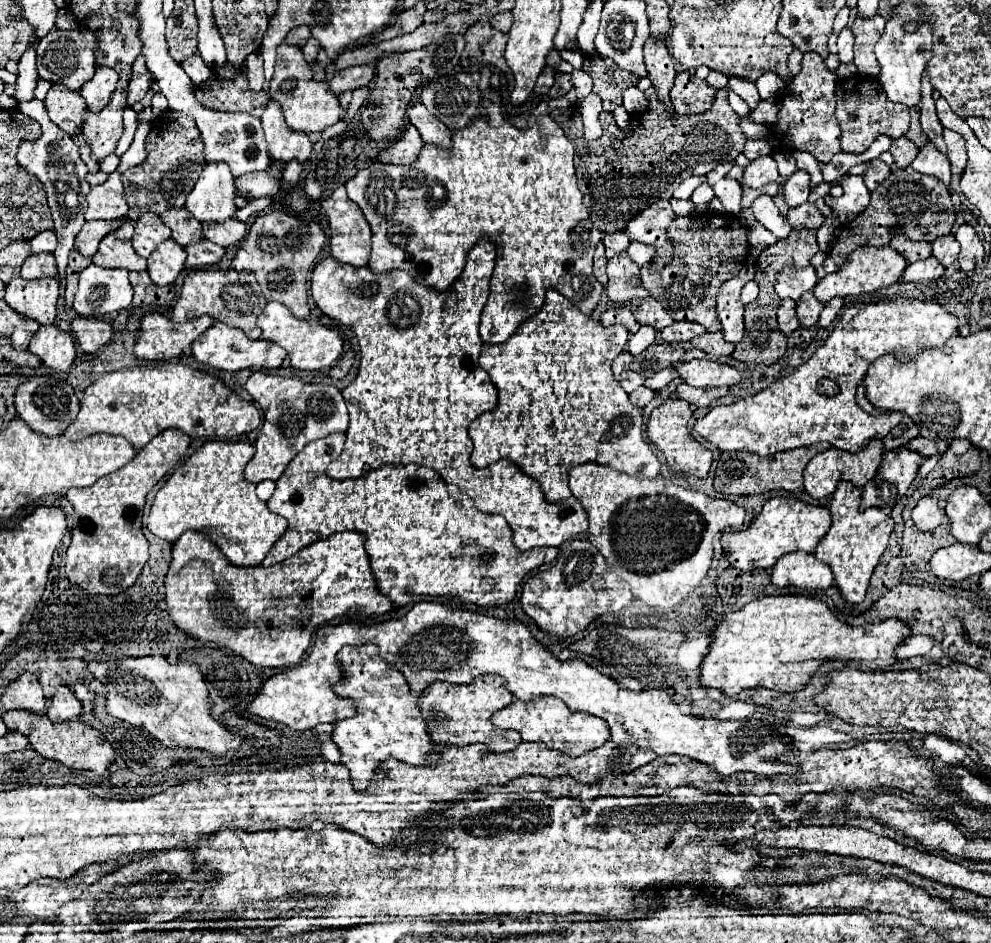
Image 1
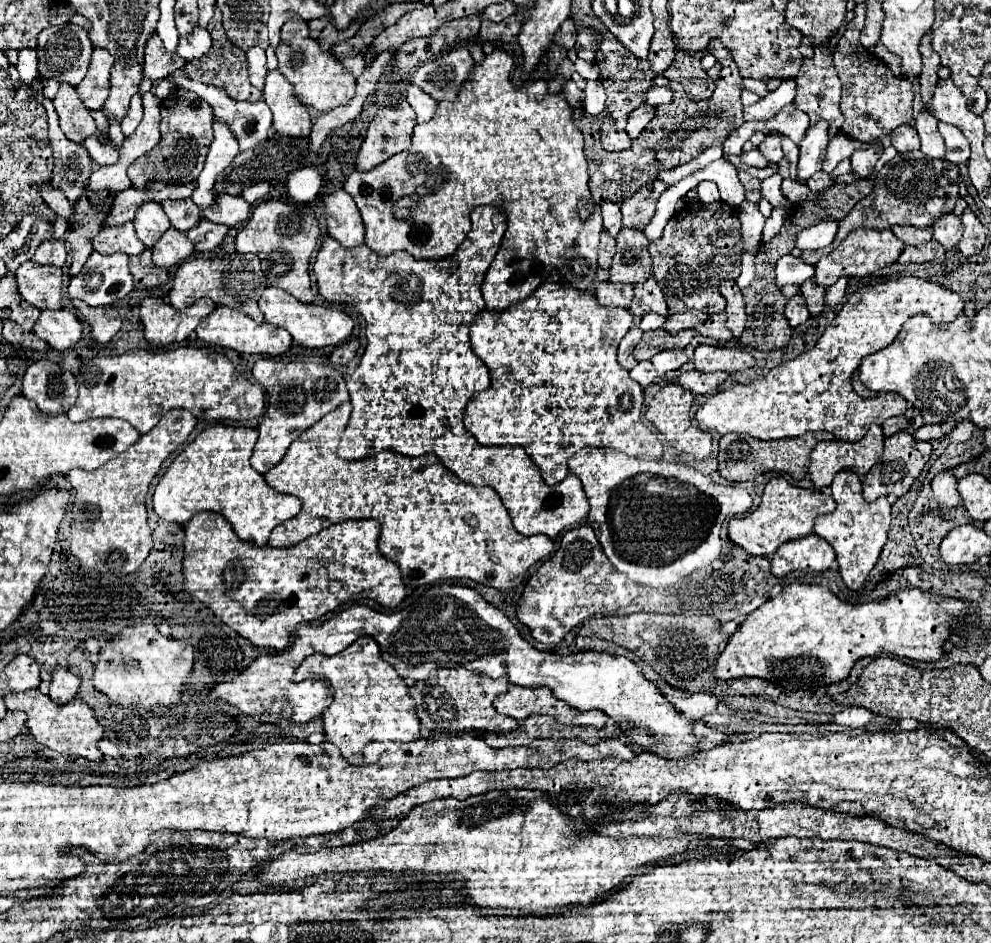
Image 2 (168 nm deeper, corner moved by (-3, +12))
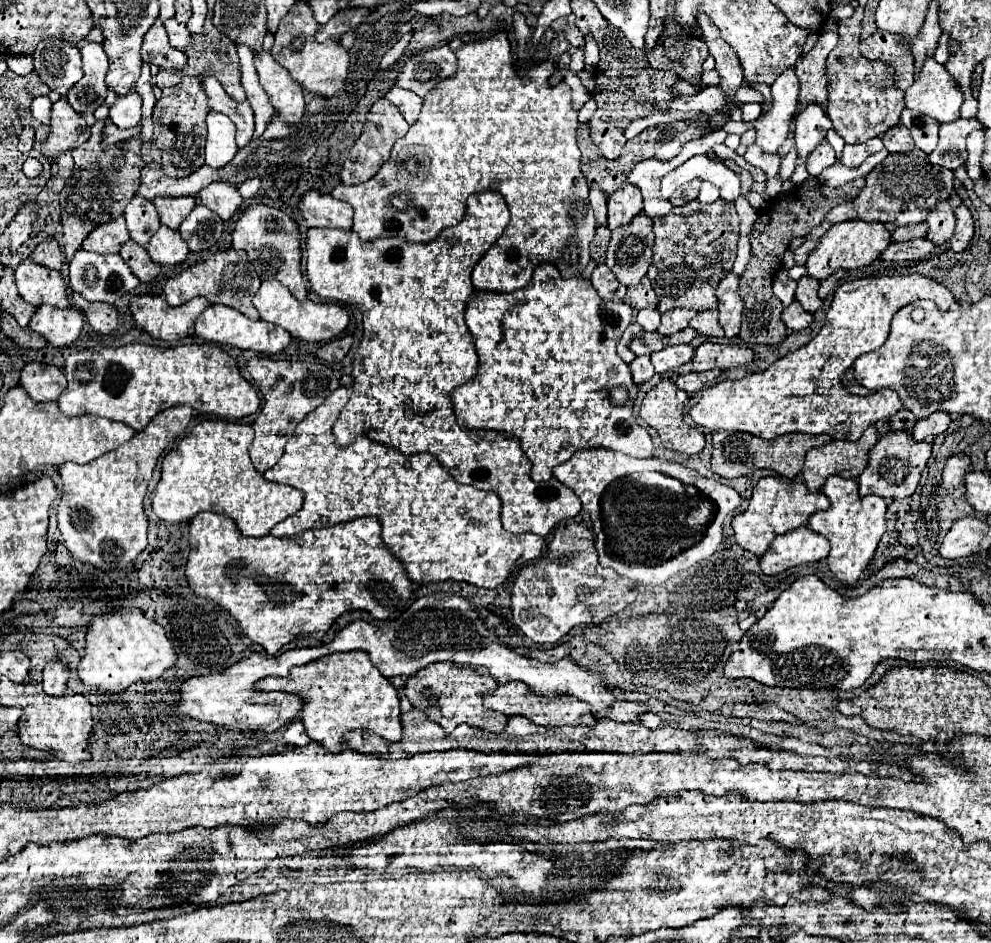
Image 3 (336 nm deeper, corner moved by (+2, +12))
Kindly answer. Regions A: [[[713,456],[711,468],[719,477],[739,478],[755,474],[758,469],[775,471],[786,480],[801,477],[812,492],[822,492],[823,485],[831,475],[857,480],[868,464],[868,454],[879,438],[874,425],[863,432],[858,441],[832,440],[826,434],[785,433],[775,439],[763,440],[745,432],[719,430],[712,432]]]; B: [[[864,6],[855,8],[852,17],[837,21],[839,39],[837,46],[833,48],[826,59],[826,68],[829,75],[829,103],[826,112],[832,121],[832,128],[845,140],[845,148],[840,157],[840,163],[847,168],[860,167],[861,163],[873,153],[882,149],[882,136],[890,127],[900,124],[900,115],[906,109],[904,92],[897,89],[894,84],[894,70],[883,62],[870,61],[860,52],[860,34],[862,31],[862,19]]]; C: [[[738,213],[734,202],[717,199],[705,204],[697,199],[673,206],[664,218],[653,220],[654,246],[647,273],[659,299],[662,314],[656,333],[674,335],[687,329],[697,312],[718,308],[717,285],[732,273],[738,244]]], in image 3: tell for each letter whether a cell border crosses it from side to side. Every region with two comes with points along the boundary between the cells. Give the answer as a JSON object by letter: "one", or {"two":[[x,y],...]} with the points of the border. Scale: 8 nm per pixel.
{"A":{"two":[[832,440],[820,446],[814,446],[804,455],[801,476]]},"B":{"two":[[881,138],[873,136],[861,143],[847,144]]},"C":{"two":[[697,311],[692,308],[677,307],[661,313]]}}

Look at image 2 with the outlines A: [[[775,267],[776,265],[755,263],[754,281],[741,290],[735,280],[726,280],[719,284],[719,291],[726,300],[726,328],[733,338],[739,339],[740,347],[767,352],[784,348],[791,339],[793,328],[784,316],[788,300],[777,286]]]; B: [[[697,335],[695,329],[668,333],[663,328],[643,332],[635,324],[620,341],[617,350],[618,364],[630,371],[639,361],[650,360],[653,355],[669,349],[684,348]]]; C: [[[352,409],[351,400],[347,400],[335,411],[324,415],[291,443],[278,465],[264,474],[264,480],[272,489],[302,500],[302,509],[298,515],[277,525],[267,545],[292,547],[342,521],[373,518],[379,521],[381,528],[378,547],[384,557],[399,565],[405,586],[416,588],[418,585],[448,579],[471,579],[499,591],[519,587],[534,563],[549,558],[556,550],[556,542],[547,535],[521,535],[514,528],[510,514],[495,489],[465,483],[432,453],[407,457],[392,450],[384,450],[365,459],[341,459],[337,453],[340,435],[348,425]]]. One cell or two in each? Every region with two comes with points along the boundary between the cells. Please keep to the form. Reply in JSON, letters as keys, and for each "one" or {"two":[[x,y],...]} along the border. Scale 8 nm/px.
{"A":{"two":[[741,290],[746,318],[739,338]]},"B":{"two":[[643,332],[632,351],[632,355],[638,361]]},"C":"one"}

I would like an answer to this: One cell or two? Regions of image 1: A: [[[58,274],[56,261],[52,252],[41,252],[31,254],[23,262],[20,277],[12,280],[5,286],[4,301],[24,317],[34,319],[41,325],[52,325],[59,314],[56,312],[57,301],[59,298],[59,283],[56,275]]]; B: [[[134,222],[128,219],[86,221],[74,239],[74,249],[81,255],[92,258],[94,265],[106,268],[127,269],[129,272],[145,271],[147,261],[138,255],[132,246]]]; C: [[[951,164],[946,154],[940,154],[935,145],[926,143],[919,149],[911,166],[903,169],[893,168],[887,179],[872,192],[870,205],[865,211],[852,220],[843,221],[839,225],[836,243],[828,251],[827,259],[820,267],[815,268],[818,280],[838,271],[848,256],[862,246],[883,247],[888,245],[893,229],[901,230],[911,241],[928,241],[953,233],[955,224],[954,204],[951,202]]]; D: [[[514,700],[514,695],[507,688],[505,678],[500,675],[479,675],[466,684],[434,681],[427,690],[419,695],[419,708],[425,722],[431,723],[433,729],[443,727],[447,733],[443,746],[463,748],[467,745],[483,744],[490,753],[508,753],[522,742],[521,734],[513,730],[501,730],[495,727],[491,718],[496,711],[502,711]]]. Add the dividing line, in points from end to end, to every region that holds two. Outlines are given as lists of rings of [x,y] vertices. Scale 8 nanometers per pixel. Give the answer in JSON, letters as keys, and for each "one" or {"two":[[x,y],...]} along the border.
{"A":{"two":[[20,277],[36,279],[53,276],[55,278]]},"B":{"two":[[125,219],[98,243],[93,257]]},"C":{"two":[[910,167],[919,172],[934,176],[948,188]]},"D":"one"}

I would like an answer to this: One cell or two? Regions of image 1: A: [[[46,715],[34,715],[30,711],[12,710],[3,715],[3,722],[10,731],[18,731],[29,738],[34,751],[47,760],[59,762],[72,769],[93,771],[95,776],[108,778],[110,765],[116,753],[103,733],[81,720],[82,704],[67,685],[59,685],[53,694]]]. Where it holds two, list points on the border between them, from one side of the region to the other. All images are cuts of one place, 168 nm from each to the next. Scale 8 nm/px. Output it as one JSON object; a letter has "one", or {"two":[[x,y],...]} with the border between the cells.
{"A":{"two":[[45,716],[52,722],[64,722],[79,718]]}}

